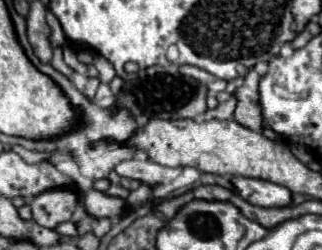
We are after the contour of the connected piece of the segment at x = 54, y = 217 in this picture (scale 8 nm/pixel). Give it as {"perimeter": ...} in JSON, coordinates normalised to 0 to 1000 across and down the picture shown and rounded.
{"perimeter":[[[146,760],[90,800],[102,880],[134,912],[171,920],[177,896],[220,880],[227,840],[245,824],[245,784],[220,760]]]}

